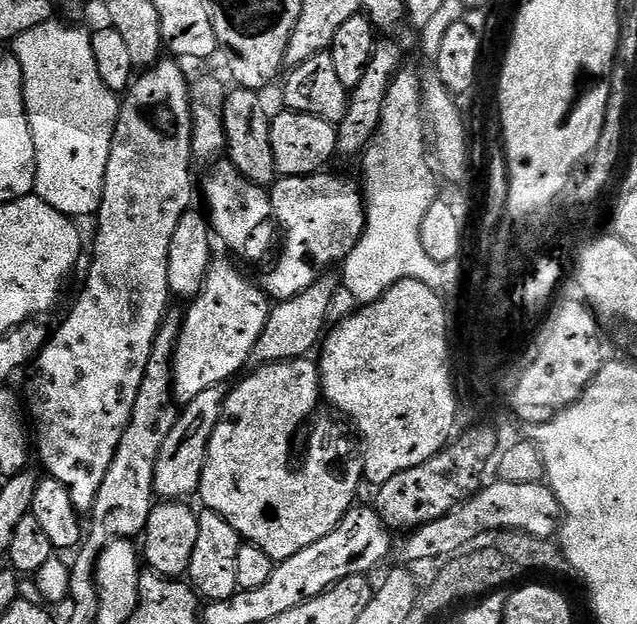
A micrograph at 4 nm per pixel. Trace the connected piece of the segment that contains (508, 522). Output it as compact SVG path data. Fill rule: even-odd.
M494 480L491 486L483 485L477 494L473 494L467 502L457 506L440 520L409 531L405 535L406 543L402 546L402 554L410 562L430 562L433 558L442 560L465 551L473 538L478 538L481 534L497 535L499 531L530 534L533 538L550 540L559 533L561 518L562 509L549 485L542 482L508 484Z

